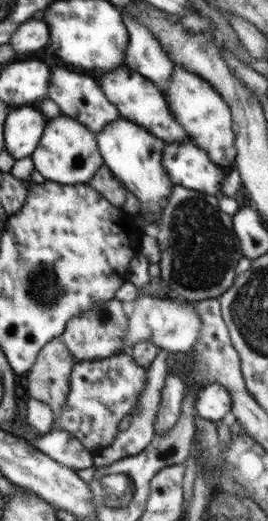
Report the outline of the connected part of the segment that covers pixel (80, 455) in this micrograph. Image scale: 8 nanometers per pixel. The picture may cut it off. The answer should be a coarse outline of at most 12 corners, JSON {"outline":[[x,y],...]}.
{"outline":[[50,430],[30,444],[67,468],[93,466],[69,432]]}

